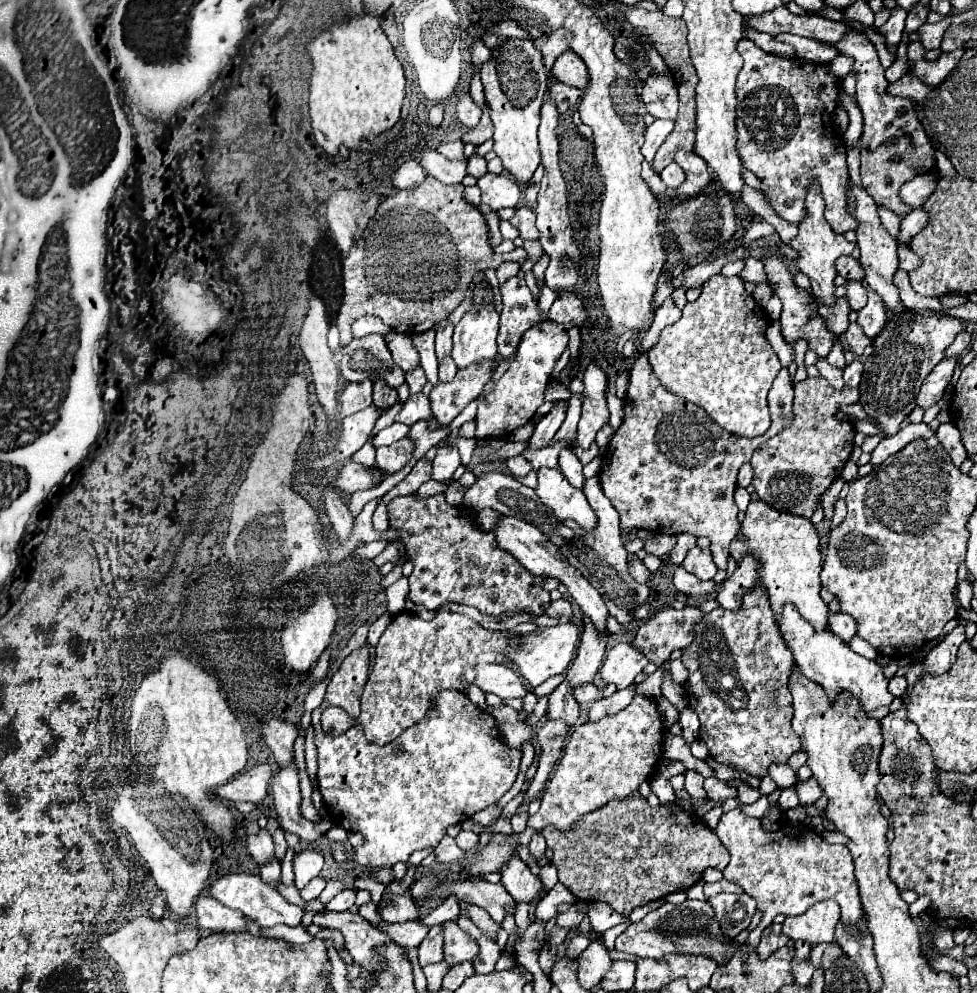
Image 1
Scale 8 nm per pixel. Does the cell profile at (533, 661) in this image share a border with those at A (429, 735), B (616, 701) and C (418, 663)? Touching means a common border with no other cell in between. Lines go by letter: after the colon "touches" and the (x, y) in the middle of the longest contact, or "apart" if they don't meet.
A: apart
B: apart
C: touches (508, 648)

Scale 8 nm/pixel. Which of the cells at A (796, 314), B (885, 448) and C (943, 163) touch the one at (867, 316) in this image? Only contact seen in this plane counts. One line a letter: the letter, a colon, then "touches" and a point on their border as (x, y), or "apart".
A: apart
B: apart
C: apart

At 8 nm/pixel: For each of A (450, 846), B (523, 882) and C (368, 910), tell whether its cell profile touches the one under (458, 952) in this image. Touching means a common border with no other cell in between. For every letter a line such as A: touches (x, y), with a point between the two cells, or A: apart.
A: apart
B: apart
C: apart

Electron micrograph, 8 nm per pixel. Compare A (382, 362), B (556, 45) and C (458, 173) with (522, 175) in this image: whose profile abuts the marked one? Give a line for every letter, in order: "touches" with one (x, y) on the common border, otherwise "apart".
A: apart
B: touches (541, 55)
C: apart

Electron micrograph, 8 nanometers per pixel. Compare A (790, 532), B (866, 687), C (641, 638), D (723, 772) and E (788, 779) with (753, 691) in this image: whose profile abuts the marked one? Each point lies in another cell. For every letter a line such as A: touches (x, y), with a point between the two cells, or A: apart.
A: touches (768, 598)
B: touches (785, 642)
C: touches (693, 632)
D: touches (719, 762)
E: touches (775, 763)

